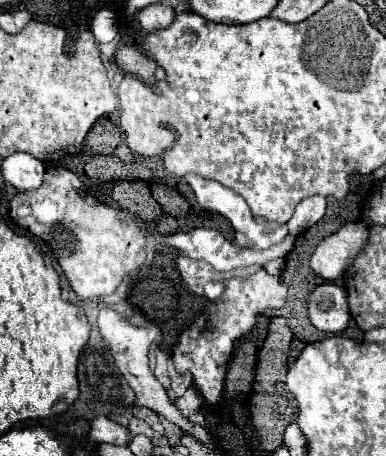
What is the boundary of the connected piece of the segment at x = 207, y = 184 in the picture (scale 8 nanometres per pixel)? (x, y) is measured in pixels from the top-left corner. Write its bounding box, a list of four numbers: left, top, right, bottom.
[184,172,288,250]

